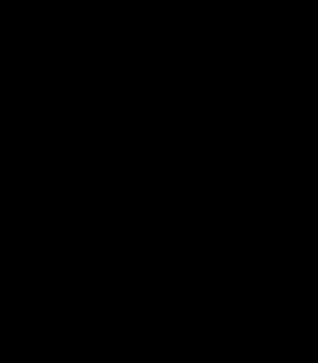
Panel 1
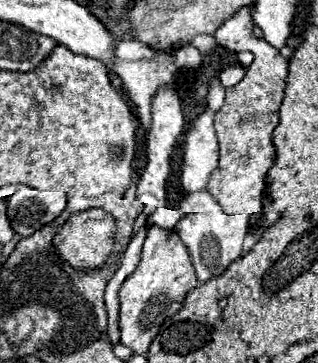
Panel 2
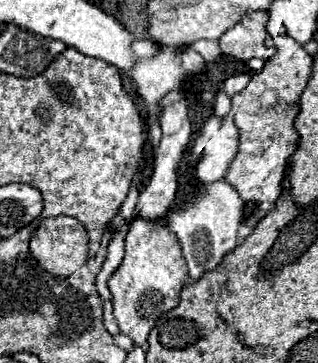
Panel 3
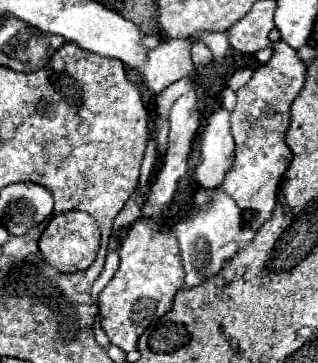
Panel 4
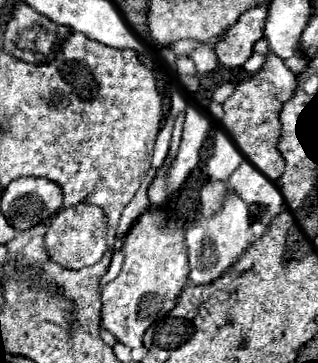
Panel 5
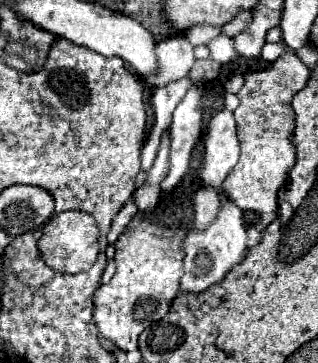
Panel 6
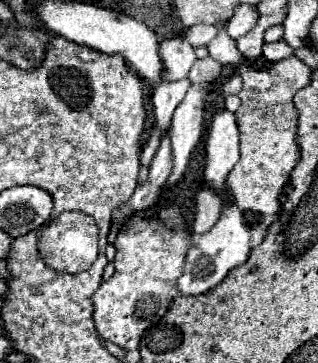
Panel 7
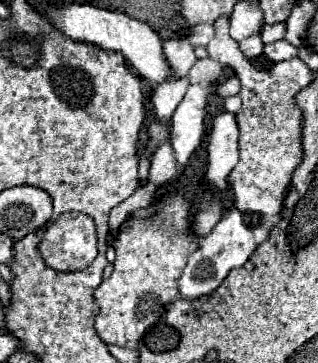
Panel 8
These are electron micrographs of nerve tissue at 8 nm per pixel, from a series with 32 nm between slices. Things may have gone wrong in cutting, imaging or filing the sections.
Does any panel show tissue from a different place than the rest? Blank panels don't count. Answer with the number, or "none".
none

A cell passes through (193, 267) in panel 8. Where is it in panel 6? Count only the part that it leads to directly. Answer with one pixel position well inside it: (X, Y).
(210, 253)

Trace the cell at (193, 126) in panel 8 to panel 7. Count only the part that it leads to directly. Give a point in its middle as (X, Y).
(187, 127)

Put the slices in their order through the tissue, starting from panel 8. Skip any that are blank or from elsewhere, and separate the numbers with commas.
8, 7, 6, 5, 4, 3, 2

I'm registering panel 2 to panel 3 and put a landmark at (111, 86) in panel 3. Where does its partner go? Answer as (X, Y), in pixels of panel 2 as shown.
(99, 82)

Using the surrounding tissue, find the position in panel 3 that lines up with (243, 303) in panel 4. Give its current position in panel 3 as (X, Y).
(246, 297)

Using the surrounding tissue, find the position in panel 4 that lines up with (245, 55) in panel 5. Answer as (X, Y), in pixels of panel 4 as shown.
(259, 44)

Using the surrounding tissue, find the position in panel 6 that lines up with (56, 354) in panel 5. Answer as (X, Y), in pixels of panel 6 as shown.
(52, 357)

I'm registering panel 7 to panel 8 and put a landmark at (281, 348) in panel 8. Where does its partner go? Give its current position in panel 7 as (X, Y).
(281, 348)

